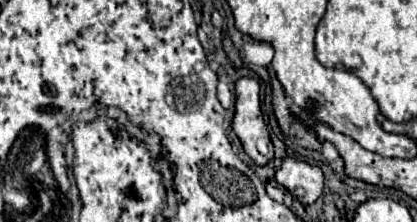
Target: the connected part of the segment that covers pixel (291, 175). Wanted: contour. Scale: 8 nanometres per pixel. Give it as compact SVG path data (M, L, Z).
M285 157L281 167L275 171L275 179L283 185L295 199L309 205L323 193L323 171L317 165L309 165L305 161Z

